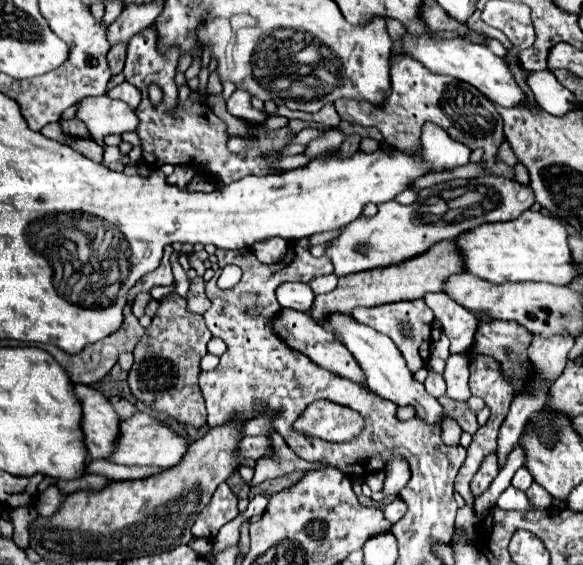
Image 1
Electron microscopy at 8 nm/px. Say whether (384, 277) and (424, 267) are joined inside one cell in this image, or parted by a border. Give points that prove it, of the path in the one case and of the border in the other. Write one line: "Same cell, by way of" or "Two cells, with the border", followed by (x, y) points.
Same cell, by way of (404, 273)

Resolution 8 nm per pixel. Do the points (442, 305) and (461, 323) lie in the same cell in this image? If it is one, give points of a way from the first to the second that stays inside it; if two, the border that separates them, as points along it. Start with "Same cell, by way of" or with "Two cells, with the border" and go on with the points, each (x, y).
Same cell, by way of (449, 325)

